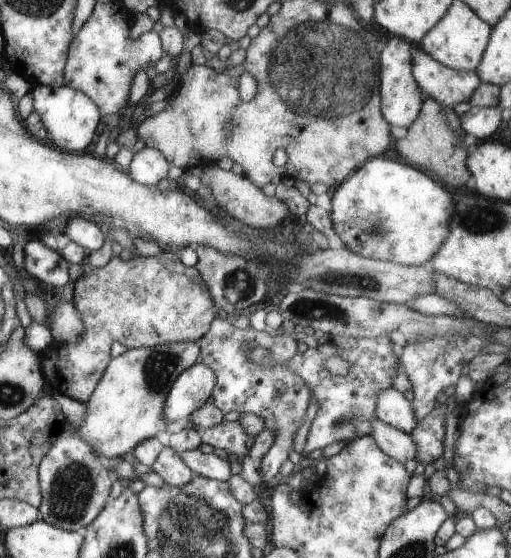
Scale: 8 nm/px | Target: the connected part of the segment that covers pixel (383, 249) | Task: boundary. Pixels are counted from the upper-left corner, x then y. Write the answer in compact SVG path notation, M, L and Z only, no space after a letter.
M385 156L371 158L359 170L351 174L340 186L331 190L330 210L334 231L353 253L371 259L393 262L406 266L423 266L434 258L452 233L453 205L449 191L431 181L423 171L405 163L391 161Z

